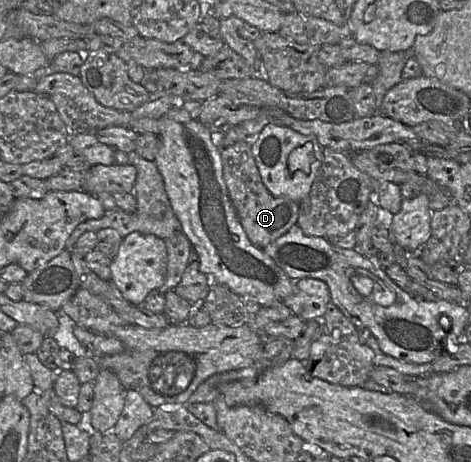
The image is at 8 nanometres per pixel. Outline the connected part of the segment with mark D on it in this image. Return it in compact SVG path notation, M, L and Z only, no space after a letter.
M238 141L229 147L221 147L220 152L224 181L239 220L250 241L264 248L297 224L299 203L288 197L274 196L269 192L262 181L250 142Z

